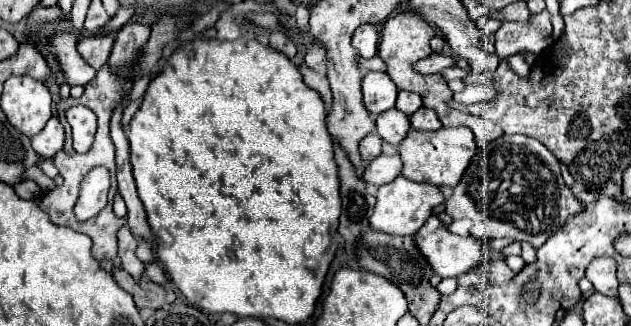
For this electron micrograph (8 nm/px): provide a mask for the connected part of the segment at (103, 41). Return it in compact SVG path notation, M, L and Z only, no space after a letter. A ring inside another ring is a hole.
M91 35L83 37L77 43L77 51L93 69L101 69L109 59L113 43L115 43L113 35Z

